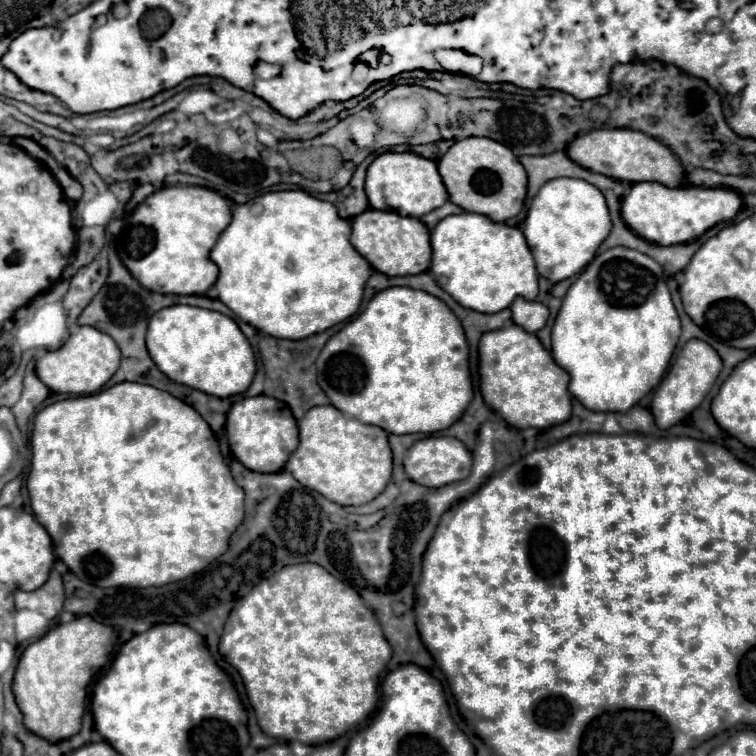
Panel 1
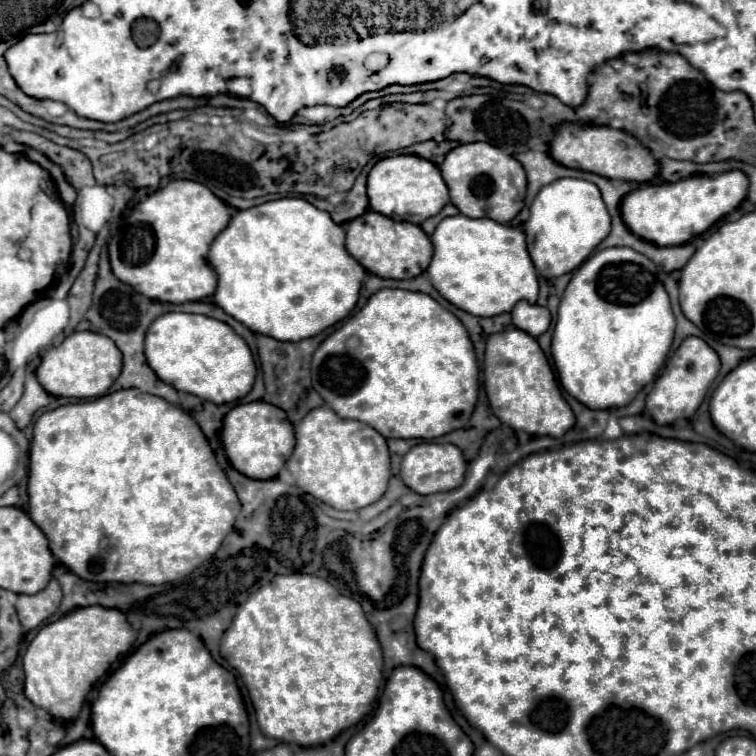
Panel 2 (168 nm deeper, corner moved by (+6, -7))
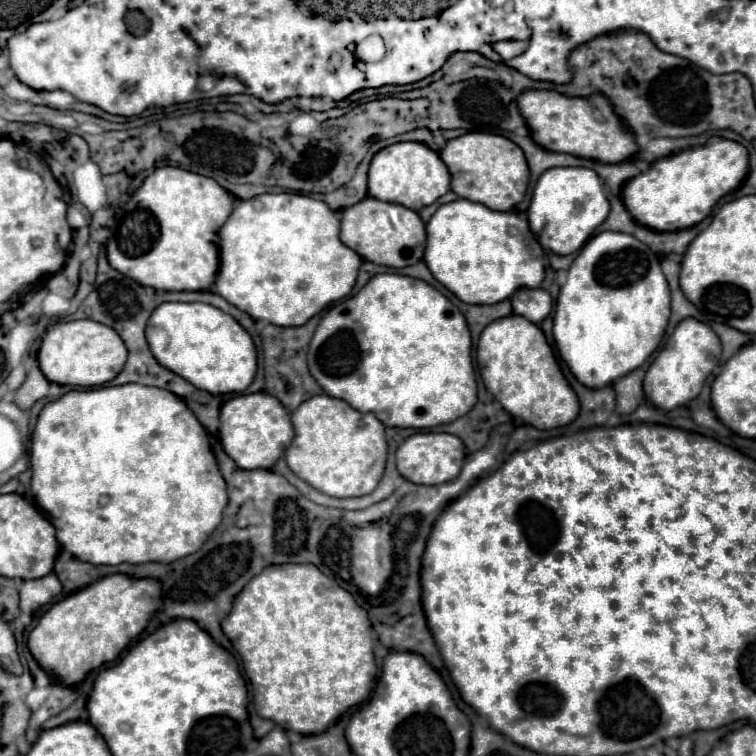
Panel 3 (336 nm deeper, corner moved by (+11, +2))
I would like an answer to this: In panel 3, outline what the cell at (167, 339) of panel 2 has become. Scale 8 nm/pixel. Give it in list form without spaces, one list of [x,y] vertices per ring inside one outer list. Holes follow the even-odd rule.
[[[163,302],[147,322],[147,342],[157,362],[209,394],[243,392],[257,372],[257,350],[249,332],[223,310],[203,302]]]

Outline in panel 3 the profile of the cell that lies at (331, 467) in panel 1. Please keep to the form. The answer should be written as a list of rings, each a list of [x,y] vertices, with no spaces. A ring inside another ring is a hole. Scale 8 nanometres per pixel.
[[[327,394],[305,400],[293,414],[295,438],[285,450],[287,466],[315,490],[335,498],[371,494],[385,470],[387,440],[385,426],[375,414],[363,414],[345,400]]]

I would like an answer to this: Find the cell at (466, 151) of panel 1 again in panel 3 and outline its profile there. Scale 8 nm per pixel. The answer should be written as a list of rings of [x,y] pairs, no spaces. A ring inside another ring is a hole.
[[[469,132],[453,138],[441,150],[441,160],[451,172],[451,190],[461,198],[485,204],[491,210],[511,210],[527,192],[529,166],[525,162],[525,154],[515,142],[499,134]]]

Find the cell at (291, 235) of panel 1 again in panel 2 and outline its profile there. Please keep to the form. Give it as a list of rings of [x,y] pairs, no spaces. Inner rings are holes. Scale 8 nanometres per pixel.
[[[284,197],[236,211],[228,227],[210,245],[208,261],[218,273],[218,289],[214,293],[218,307],[254,333],[292,343],[314,337],[348,317],[358,303],[366,275],[366,269],[350,257],[344,247],[344,229],[336,225],[326,211],[316,209],[300,197]]]

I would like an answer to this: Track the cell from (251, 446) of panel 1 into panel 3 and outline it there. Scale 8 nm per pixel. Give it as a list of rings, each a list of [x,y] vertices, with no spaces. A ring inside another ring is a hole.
[[[255,392],[255,394],[235,396],[229,398],[221,408],[219,436],[225,452],[235,460],[239,468],[247,468],[247,470],[273,468],[275,462],[283,456],[283,452],[289,448],[293,434],[295,432],[287,410],[271,394]]]

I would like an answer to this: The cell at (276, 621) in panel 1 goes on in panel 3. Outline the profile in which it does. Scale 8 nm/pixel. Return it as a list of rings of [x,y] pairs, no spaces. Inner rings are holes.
[[[279,564],[279,566],[267,566],[263,570],[263,574],[255,576],[235,598],[233,610],[229,612],[229,616],[221,622],[225,636],[233,642],[233,648],[241,654],[243,660],[243,670],[251,685],[253,695],[249,695],[249,700],[255,705],[255,710],[259,716],[273,720],[279,726],[285,726],[285,730],[295,730],[299,734],[321,734],[325,732],[343,712],[347,712],[349,708],[353,708],[355,704],[363,702],[369,698],[371,692],[371,682],[377,674],[377,666],[375,666],[375,656],[373,656],[373,634],[371,634],[371,624],[367,618],[367,612],[355,602],[355,598],[343,590],[341,586],[337,586],[335,580],[331,580],[329,576],[325,576],[321,570],[317,570],[317,566],[313,564]]]

